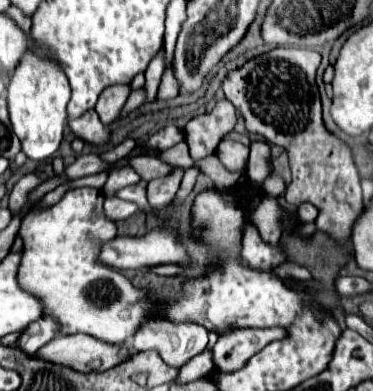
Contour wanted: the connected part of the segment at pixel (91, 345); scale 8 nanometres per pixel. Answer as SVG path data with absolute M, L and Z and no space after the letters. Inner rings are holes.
M58 335L50 343L46 343L38 353L38 357L48 359L52 363L68 365L76 371L108 371L126 359L130 359L130 351L126 345L110 345L104 341L96 341L90 335Z

